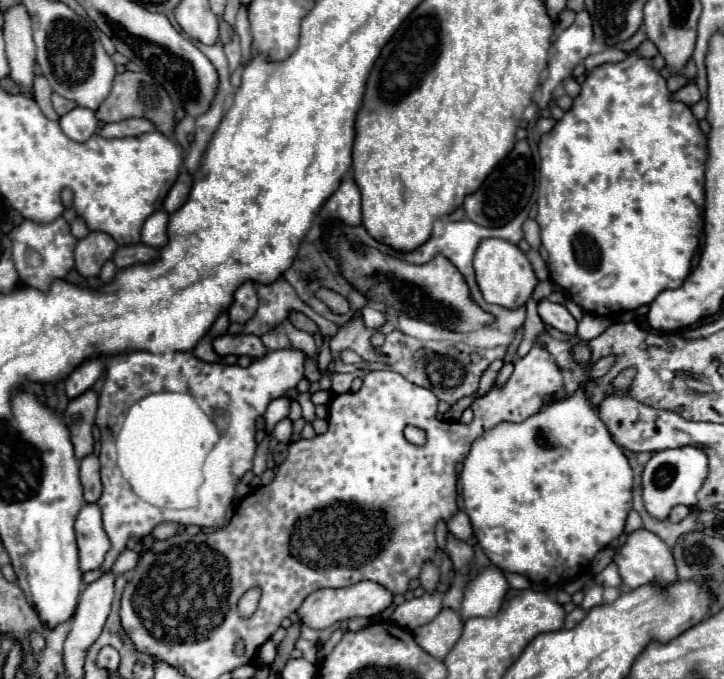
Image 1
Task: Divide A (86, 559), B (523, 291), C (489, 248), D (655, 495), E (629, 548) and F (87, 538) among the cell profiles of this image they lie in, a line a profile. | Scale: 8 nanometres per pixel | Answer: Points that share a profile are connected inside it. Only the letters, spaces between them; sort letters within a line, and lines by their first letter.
A F
B C
D
E

